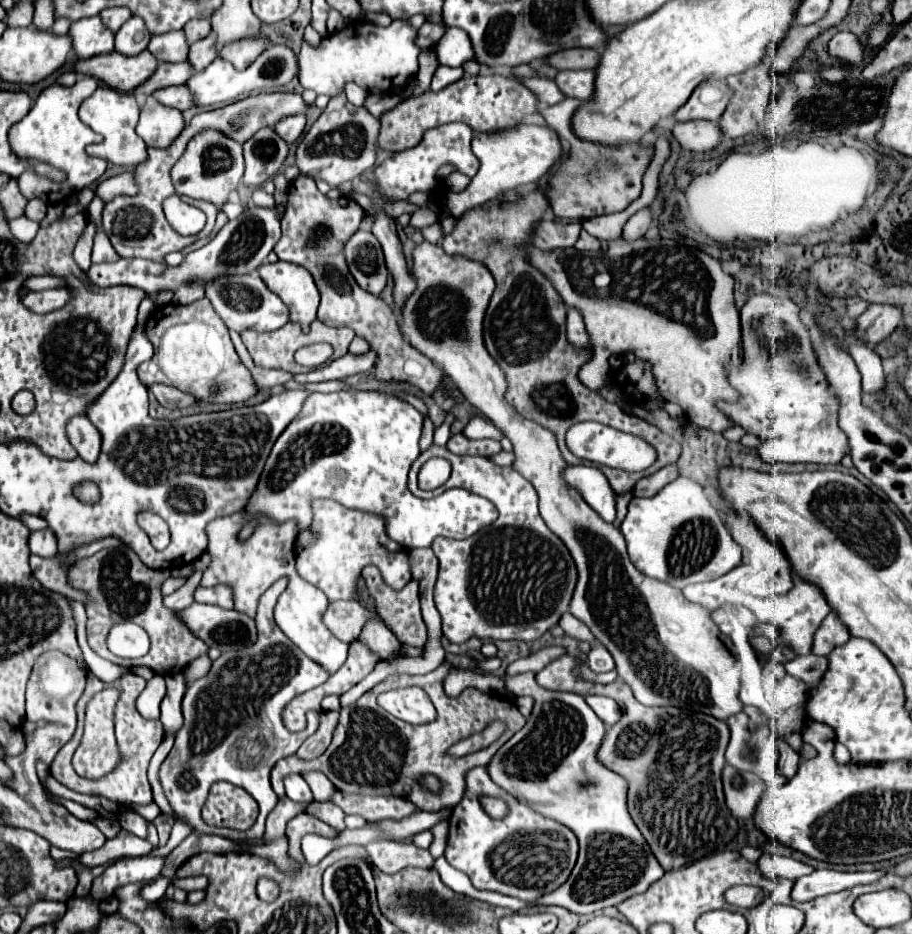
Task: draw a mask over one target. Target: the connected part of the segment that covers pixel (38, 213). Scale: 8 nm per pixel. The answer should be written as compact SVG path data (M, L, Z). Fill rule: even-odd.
M30 199L26 205L26 217L34 219L34 221L42 221L46 217L46 201Z

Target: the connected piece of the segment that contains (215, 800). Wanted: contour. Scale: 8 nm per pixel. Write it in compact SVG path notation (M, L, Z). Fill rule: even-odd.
M218 781L212 785L201 815L208 825L248 829L258 817L258 803L242 787Z

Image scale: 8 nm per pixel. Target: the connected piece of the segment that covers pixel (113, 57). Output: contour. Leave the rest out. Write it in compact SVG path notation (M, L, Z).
M112 51L108 55L98 55L92 59L78 61L76 73L92 75L96 79L102 79L112 89L132 93L148 77L154 75L156 67L158 67L158 59L148 51L142 51L132 57Z

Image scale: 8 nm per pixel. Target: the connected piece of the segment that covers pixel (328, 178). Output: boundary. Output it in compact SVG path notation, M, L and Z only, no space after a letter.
M344 95L334 97L330 99L328 107L318 117L318 121L304 135L302 143L298 145L296 165L304 175L312 179L322 179L330 187L336 187L340 183L352 181L368 173L374 167L378 151L378 135L380 135L380 121L374 115L370 115L364 107L350 105Z

